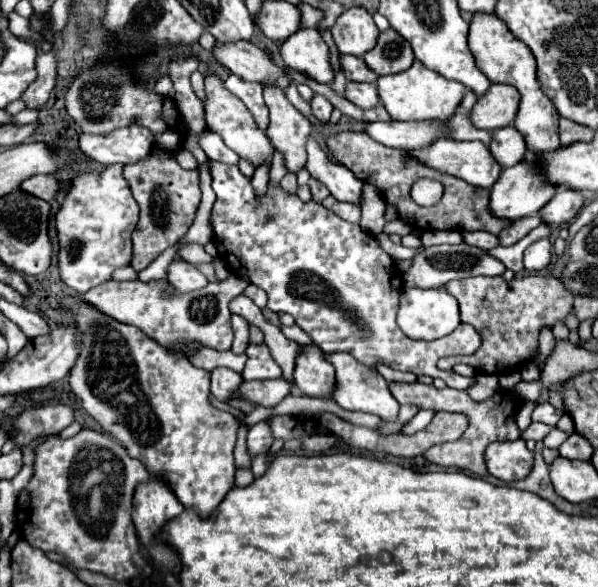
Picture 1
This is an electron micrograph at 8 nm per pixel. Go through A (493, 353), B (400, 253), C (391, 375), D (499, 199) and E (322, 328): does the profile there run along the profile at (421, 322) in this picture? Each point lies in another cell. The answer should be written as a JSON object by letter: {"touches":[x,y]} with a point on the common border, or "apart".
{"A":{"touches":[456,300]},"B":"apart","C":"apart","D":"apart","E":{"touches":[412,337]}}

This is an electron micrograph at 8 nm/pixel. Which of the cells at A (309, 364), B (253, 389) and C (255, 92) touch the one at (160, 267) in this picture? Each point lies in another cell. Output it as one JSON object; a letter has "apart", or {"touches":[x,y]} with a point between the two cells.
{"A":"apart","B":"apart","C":"apart"}

